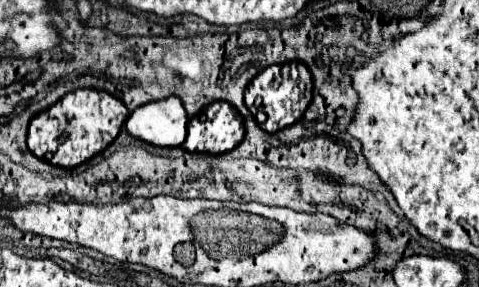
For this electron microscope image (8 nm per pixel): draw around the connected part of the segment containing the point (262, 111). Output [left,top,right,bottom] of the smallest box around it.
[245,60,313,134]

